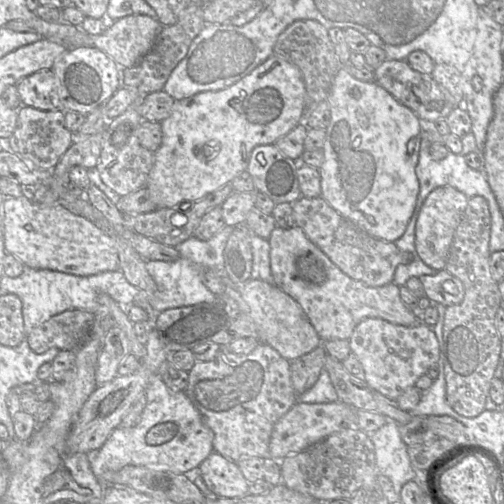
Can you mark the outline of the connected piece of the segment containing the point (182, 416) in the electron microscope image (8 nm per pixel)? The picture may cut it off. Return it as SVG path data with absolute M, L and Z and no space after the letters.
M157 375L145 394L146 407L139 423L130 428L117 427L91 458L91 470L104 485L110 485L112 475L127 465L185 473L199 467L214 452L214 433L184 391L171 390Z

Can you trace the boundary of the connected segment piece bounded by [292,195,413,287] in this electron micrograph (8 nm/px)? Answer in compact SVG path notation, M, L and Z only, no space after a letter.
M302 196L292 203L295 225L317 245L329 259L348 277L371 287L384 286L393 282L399 264L409 264L413 255L401 251L394 242L384 241L367 234L351 221L345 219L320 197Z

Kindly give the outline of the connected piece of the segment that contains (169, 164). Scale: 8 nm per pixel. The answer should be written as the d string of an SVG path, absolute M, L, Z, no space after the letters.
M276 54L230 87L175 100L170 116L160 122L162 142L154 152L154 164L145 186L156 208L197 202L224 185L231 184L238 174L247 170L251 152L256 146L274 144L303 123L305 101L306 88L300 69Z

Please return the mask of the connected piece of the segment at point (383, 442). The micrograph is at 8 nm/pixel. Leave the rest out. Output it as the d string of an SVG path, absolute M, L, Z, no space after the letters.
M388 420L370 434L378 473L391 481L396 496L406 482L421 476L411 465L408 446L400 436L401 426L394 420Z

